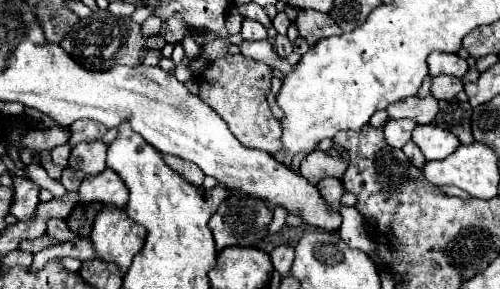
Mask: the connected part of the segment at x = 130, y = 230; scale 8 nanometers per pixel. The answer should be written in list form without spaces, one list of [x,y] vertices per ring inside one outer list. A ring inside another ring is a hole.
[[[104,206],[104,210],[96,216],[96,222],[94,222],[94,228],[92,228],[92,234],[90,234],[92,242],[94,242],[94,248],[96,248],[96,256],[104,262],[114,262],[120,266],[122,272],[128,270],[128,266],[132,264],[132,258],[142,250],[144,246],[144,226],[132,222],[126,214],[124,214],[124,208],[116,210],[116,206]]]

